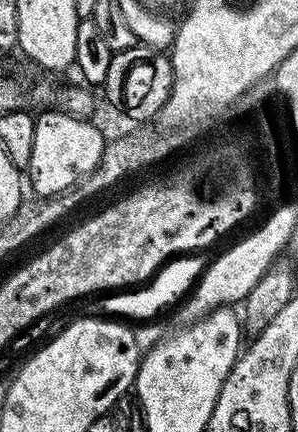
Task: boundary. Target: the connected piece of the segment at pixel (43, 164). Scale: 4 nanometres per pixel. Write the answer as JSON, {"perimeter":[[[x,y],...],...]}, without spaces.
{"perimeter":[[[44,109],[36,115],[34,153],[30,153],[26,179],[32,182],[37,196],[60,195],[98,166],[106,138],[94,124],[88,122],[92,121],[79,115],[68,115],[59,109]]]}

